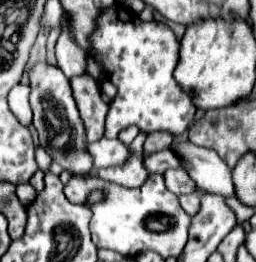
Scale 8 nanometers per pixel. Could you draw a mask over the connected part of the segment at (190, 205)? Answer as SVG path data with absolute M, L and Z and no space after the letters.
M196 193L192 195L182 195L180 197L180 205L188 215L196 215L196 211L200 209L200 197Z

